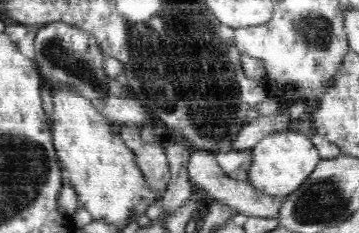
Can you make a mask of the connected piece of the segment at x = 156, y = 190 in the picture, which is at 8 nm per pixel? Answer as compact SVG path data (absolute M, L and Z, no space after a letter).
M121 126L120 128L122 131L119 135L122 136L126 145L134 152L136 163L146 178L148 187L150 187L156 197L162 197L171 178L169 161L167 160L165 149L155 142L152 144L144 142L140 136L140 131L132 126Z

